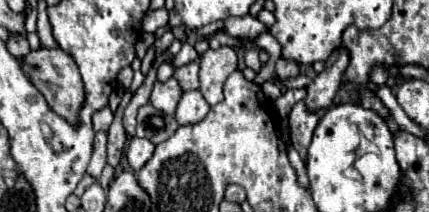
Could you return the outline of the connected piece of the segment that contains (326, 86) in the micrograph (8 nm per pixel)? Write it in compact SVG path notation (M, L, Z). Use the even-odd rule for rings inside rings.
M344 46L336 48L334 50L336 54L336 60L334 63L326 68L322 74L318 74L308 86L306 86L306 106L310 110L326 110L332 100L334 100L334 94L340 86L340 80L342 80L342 74L348 66L348 50Z

